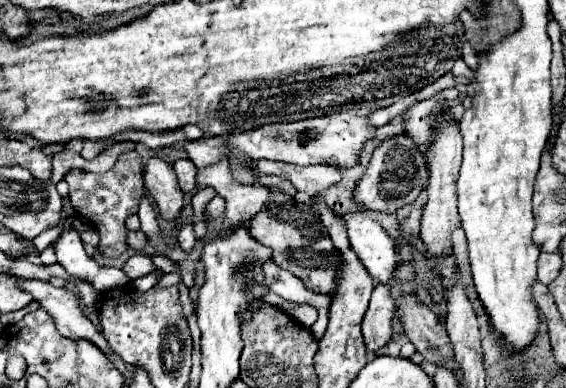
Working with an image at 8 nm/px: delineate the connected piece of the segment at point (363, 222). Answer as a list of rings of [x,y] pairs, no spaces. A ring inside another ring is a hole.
[[[350,210],[340,216],[346,226],[350,248],[356,252],[370,276],[382,284],[388,282],[396,268],[394,242],[370,212]]]

